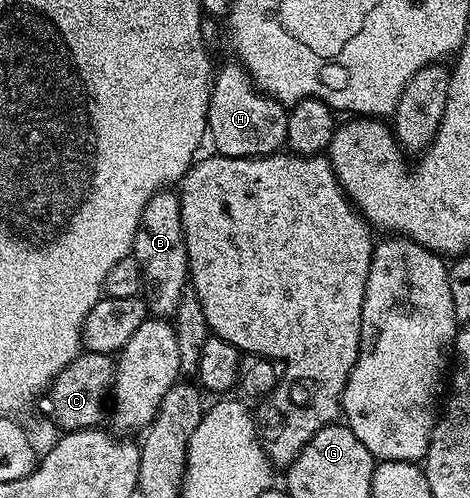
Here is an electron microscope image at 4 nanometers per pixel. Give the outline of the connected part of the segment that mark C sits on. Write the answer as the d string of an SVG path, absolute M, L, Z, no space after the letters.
M86 350L79 353L78 357L73 358L64 369L55 376L54 381L50 383L48 391L48 399L46 410L54 417L54 422L59 426L59 431L69 432L72 430L88 430L99 425L98 422L102 418L102 413L107 413L108 399L111 397L114 388L114 368L116 362L109 354L101 354L100 352L92 352Z

